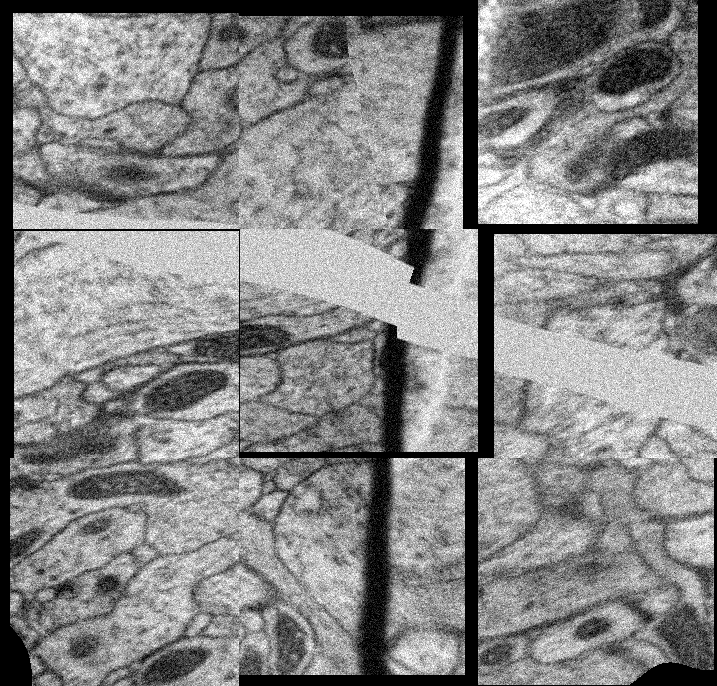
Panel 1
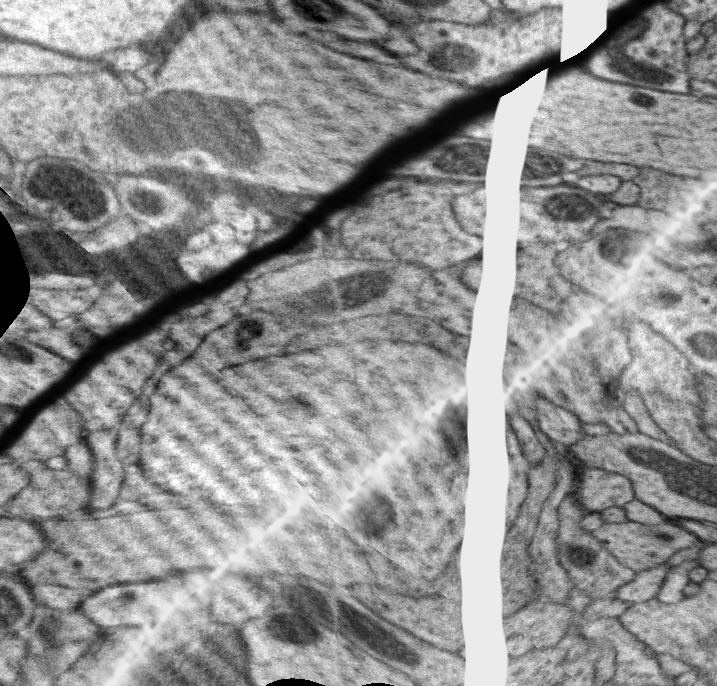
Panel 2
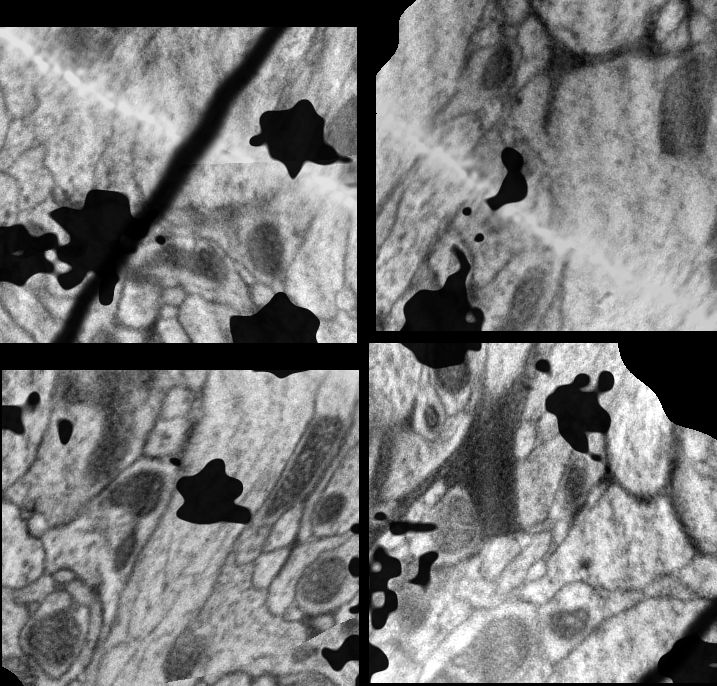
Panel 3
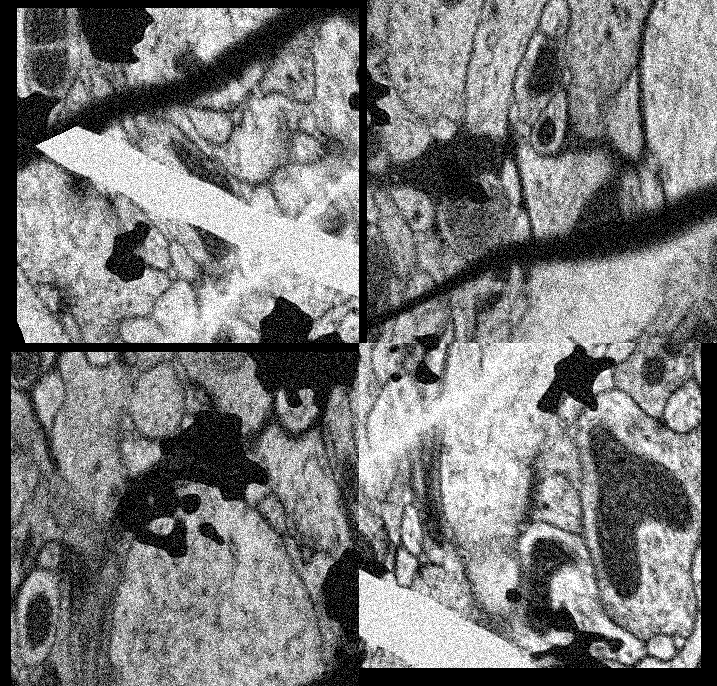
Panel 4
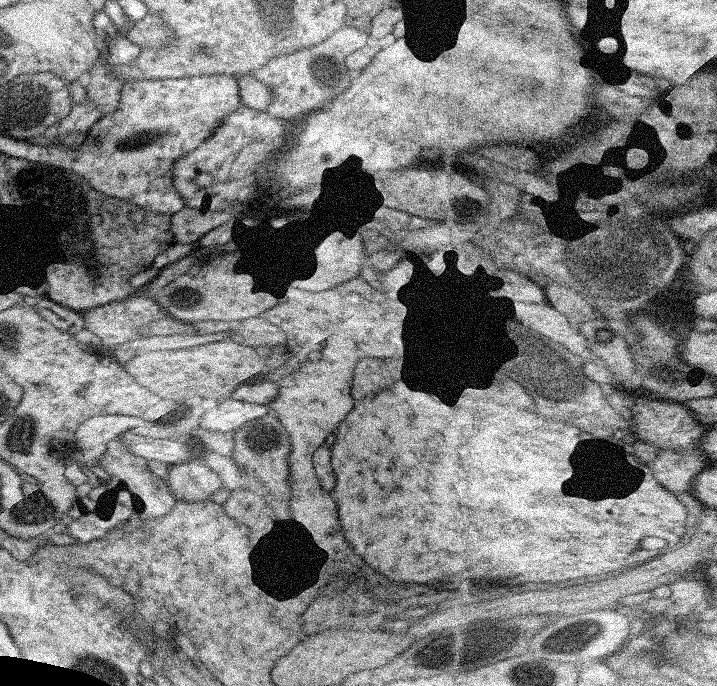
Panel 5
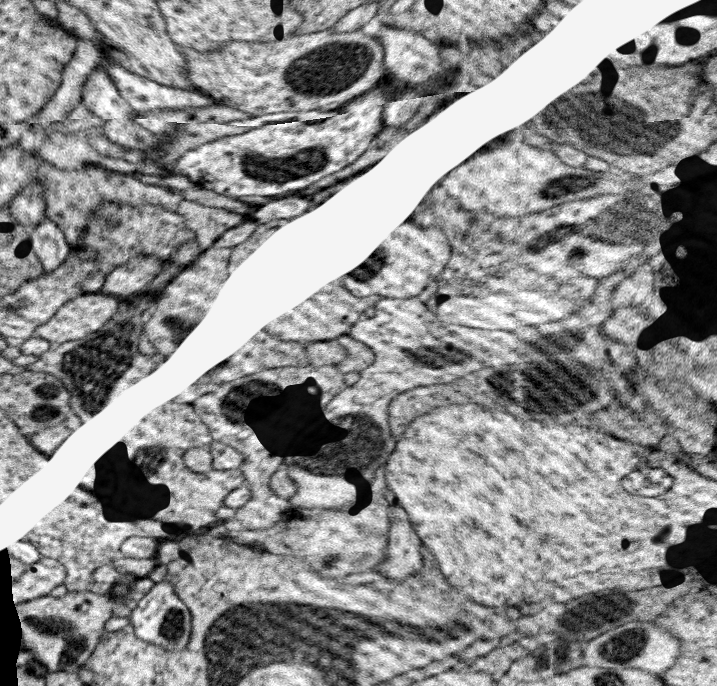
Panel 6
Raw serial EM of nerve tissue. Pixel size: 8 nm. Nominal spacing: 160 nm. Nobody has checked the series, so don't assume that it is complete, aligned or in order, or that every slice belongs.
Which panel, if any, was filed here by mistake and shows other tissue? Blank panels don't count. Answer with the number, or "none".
none

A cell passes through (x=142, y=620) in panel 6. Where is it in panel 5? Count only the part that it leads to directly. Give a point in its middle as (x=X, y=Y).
(x=91, y=528)

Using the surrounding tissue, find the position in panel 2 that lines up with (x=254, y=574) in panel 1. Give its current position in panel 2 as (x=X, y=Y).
(x=556, y=495)

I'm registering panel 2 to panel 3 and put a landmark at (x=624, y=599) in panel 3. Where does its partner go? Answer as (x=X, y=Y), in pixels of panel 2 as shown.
(x=164, y=367)

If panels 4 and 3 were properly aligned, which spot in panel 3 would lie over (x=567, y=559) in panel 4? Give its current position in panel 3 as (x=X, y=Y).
(x=147, y=486)

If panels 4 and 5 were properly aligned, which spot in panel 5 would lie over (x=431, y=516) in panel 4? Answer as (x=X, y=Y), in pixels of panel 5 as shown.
(x=229, y=211)

